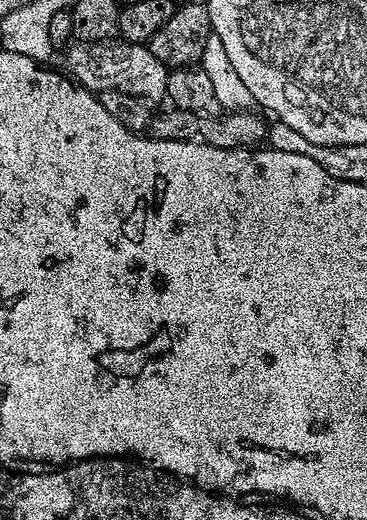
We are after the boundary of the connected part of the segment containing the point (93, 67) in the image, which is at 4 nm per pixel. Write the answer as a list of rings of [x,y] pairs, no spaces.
[[[118,37],[106,42],[76,41],[67,50],[67,66],[70,77],[86,90],[120,90],[134,98],[141,98],[148,104],[167,98],[168,67],[157,56],[153,56],[150,45],[142,42],[125,42]]]

